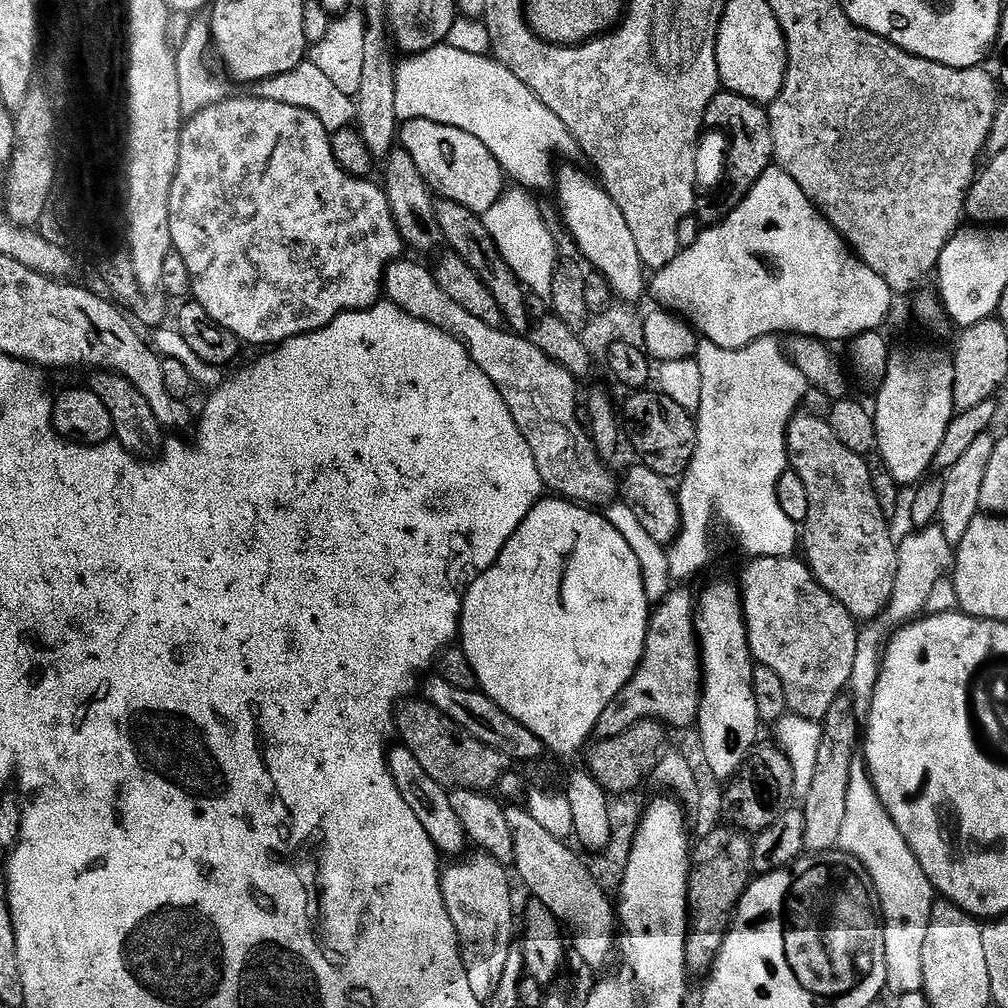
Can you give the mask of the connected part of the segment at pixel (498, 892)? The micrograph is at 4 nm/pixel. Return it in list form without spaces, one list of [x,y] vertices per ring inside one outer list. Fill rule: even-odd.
[[[479,850],[473,851],[473,856],[465,855],[459,862],[443,869],[440,874],[440,889],[446,910],[450,914],[450,922],[454,922],[454,930],[458,934],[462,962],[466,970],[466,979],[470,982],[470,990],[474,998],[481,1002],[488,1001],[502,983],[502,973],[506,966],[510,950],[514,946],[512,931],[517,931],[518,924],[512,921],[512,884],[508,881],[509,869],[498,863],[492,856]]]

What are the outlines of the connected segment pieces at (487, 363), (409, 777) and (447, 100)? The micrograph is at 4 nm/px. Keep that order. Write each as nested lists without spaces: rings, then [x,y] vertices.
[[[407,258],[396,260],[384,271],[382,292],[387,303],[406,310],[406,314],[422,322],[430,322],[430,326],[440,328],[444,332],[451,332],[464,345],[472,361],[482,370],[482,374],[486,374],[486,378],[494,382],[498,394],[502,394],[522,438],[526,438],[530,446],[530,454],[534,454],[541,485],[547,491],[548,488],[552,491],[549,493],[585,506],[600,506],[596,504],[608,506],[617,499],[617,477],[616,480],[612,477],[612,472],[608,469],[611,467],[600,459],[595,446],[592,445],[592,437],[589,436],[587,427],[582,423],[581,417],[580,420],[576,417],[576,384],[578,382],[565,368],[555,364],[546,354],[542,354],[542,350],[538,350],[538,346],[534,346],[527,335],[517,334],[504,328],[486,326],[486,322],[474,318],[474,314],[469,314],[467,310],[462,310],[462,306],[457,306],[444,293],[442,286],[438,286],[429,265],[427,268],[426,265],[419,264],[416,260],[407,260]]]
[[[401,744],[393,745],[388,750],[388,769],[394,778],[395,785],[398,786],[398,792],[406,801],[406,806],[417,815],[418,822],[429,835],[430,840],[434,842],[437,851],[448,858],[456,858],[465,853],[465,846],[468,846],[468,839],[465,834],[465,828],[458,819],[458,814],[450,804],[451,793],[447,788],[435,782],[430,774],[426,773],[418,763],[418,758],[410,750]]]
[[[445,44],[404,58],[396,68],[395,112],[399,121],[429,120],[442,126],[454,126],[474,134],[502,166],[505,177],[524,188],[548,188],[554,184],[552,159],[561,152],[568,156],[577,151],[576,140],[562,126],[558,114],[547,108],[506,66],[502,66],[491,55],[468,54]]]

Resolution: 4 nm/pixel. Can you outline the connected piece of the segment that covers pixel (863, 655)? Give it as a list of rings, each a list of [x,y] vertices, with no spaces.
[[[939,523],[930,524],[927,528],[912,530],[912,533],[904,541],[901,539],[896,549],[896,557],[898,558],[898,574],[894,578],[894,594],[890,594],[890,602],[875,620],[867,621],[858,631],[858,654],[854,654],[854,670],[850,670],[850,682],[847,691],[850,693],[856,715],[860,718],[867,718],[872,712],[874,690],[880,677],[880,663],[884,660],[884,649],[887,648],[888,641],[892,639],[899,628],[912,623],[924,612],[932,588],[939,580],[945,579],[953,567],[954,545],[946,542],[946,534],[940,528]]]

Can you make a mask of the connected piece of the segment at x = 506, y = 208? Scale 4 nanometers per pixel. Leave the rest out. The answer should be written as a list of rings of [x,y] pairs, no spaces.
[[[505,191],[498,202],[490,206],[490,210],[482,213],[482,219],[484,228],[490,230],[490,238],[494,238],[502,258],[508,263],[510,270],[514,270],[525,289],[551,293],[554,270],[558,263],[556,240],[552,237],[535,198],[524,192]]]

